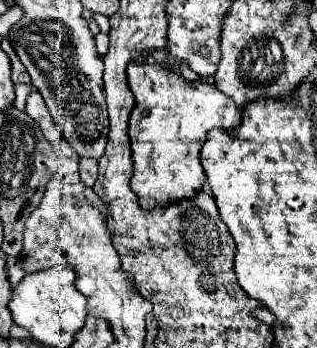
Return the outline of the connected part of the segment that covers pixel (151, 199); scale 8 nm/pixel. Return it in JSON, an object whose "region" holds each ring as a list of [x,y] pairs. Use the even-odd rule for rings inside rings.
{"region":[[[145,61],[129,63],[127,81],[131,93],[135,95],[135,107],[129,117],[129,139],[131,139],[133,167],[135,167],[131,189],[139,197],[139,205],[145,209],[153,209],[157,205],[165,207],[183,197],[193,197],[203,187],[205,181],[199,156],[207,131],[211,131],[213,127],[221,127],[225,131],[235,129],[241,123],[241,109],[233,103],[233,99],[217,91],[215,85],[201,81],[187,81],[183,79],[181,73],[167,69],[163,65],[149,65]]]}

